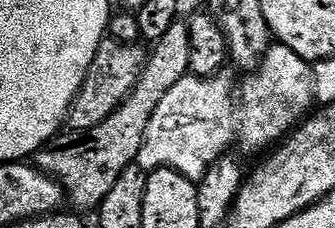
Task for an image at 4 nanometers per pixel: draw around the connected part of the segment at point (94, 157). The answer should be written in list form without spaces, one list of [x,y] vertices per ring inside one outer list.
[[[178,20],[175,24],[171,24],[170,30],[159,41],[152,43],[141,79],[137,81],[135,88],[127,96],[127,100],[123,100],[123,104],[119,104],[119,108],[115,108],[115,112],[111,112],[111,116],[107,116],[107,120],[103,120],[103,124],[95,124],[95,128],[90,130],[62,132],[37,151],[35,155],[37,169],[57,179],[62,190],[65,191],[66,199],[70,203],[73,201],[72,209],[74,211],[96,211],[103,204],[107,192],[111,192],[115,180],[119,180],[119,176],[123,176],[123,172],[128,166],[136,163],[139,148],[143,148],[143,140],[147,136],[147,124],[151,124],[151,116],[155,116],[155,108],[159,108],[159,100],[163,100],[163,96],[167,96],[167,92],[171,92],[171,88],[175,88],[175,84],[179,84],[179,80],[187,77],[190,60],[191,32],[189,24],[188,21]]]

